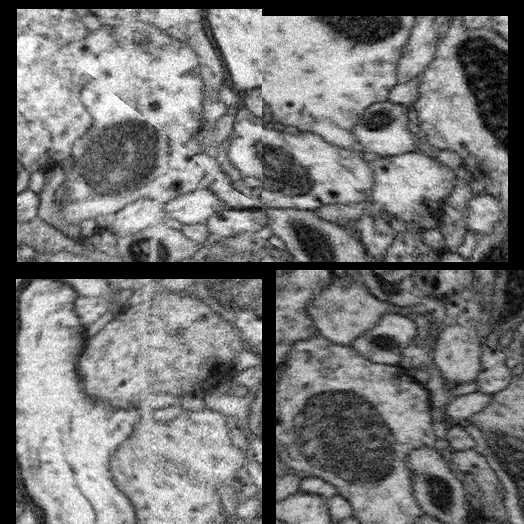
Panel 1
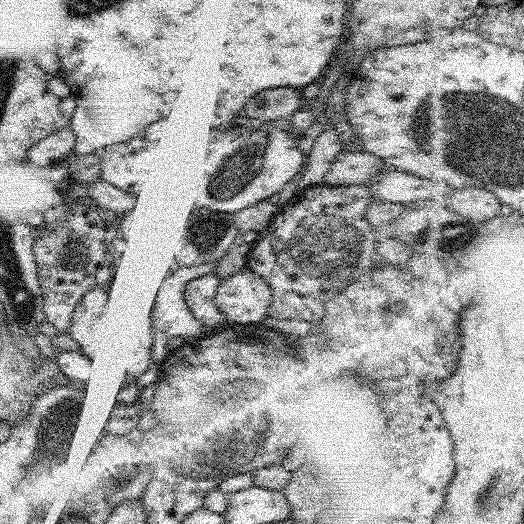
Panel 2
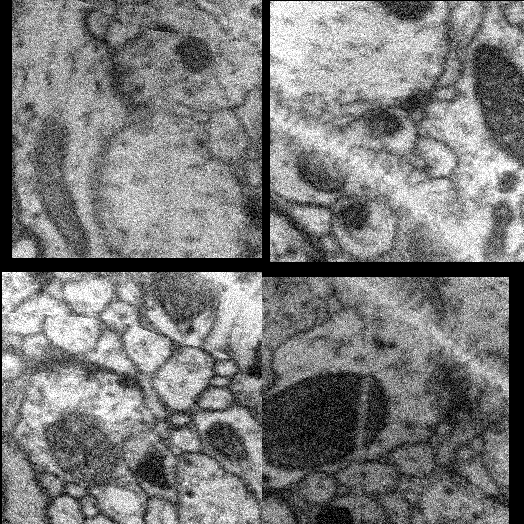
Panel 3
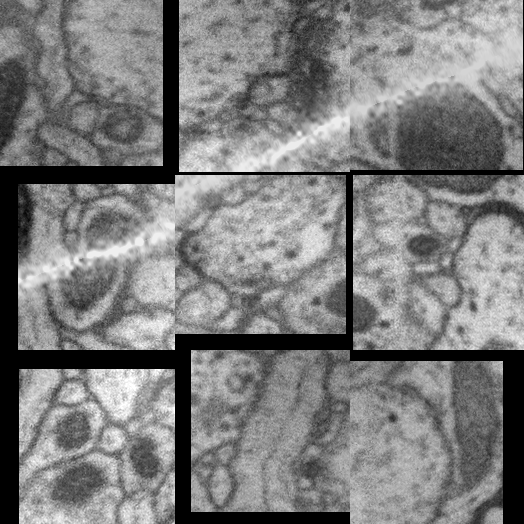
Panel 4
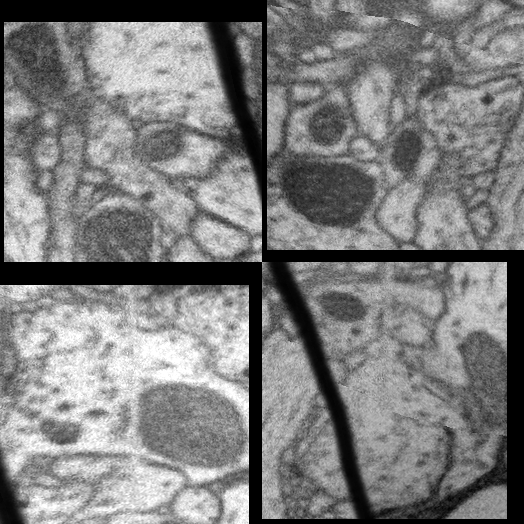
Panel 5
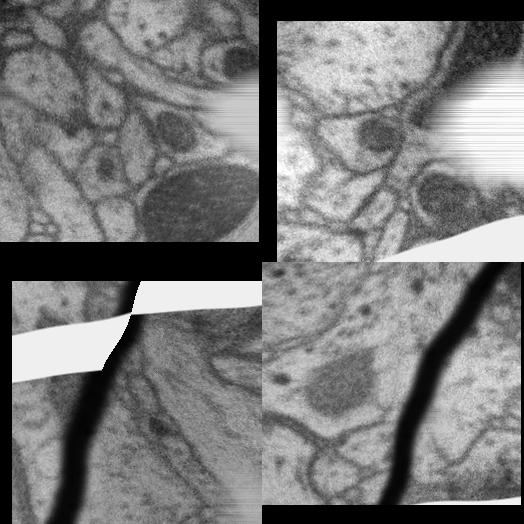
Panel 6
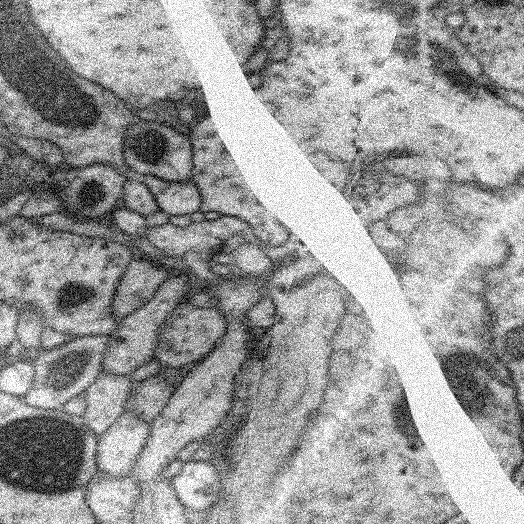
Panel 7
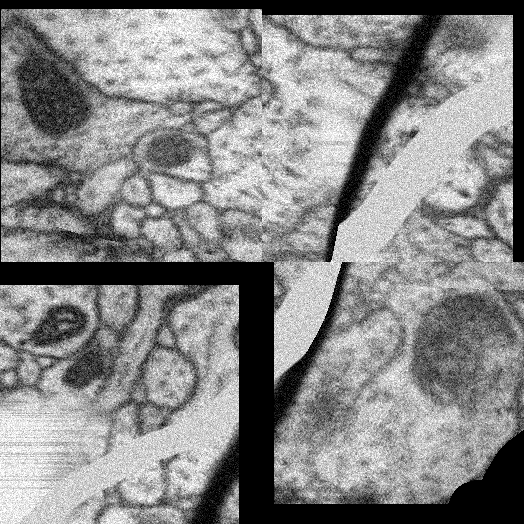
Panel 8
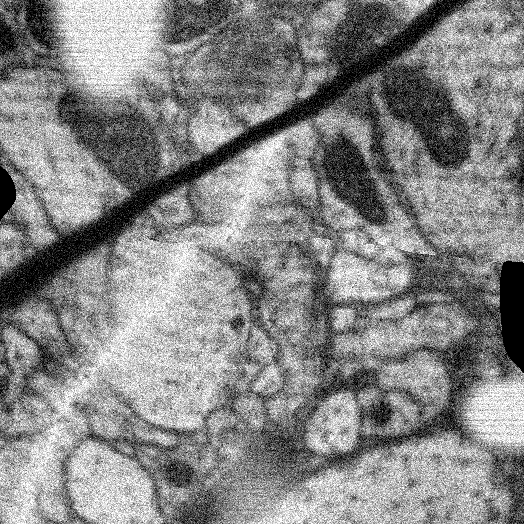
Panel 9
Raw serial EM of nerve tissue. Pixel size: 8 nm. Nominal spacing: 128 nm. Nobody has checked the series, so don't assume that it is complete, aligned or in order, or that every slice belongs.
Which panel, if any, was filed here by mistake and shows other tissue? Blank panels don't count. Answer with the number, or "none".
9

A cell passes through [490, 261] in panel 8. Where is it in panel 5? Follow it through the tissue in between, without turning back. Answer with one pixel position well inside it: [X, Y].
[194, 505]

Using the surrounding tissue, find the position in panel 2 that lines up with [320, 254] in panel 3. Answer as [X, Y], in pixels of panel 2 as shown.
[236, 251]

